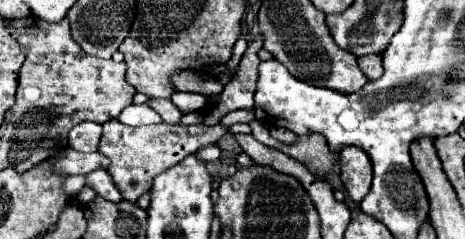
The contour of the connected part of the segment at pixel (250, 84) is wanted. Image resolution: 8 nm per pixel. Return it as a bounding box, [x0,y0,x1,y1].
[203,37,263,125]

